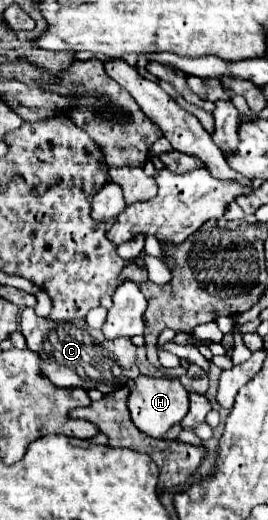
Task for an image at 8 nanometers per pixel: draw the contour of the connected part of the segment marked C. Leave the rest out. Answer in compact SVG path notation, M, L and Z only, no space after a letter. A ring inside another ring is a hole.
M23 309L21 333L27 339L27 347L41 355L41 371L57 387L81 387L85 391L99 389L103 395L107 395L139 375L135 367L137 349L131 339L121 337L109 341L105 335L101 335L101 331L87 327L85 319L57 323L37 317L35 309Z

